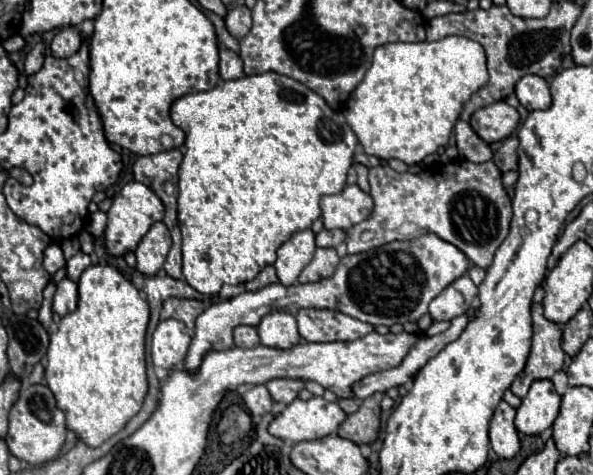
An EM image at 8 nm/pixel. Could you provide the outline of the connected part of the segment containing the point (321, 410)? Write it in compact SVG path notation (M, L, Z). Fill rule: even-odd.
M313 397L309 401L295 399L275 417L269 431L283 441L313 441L335 433L345 417L337 403L329 403L323 397Z

